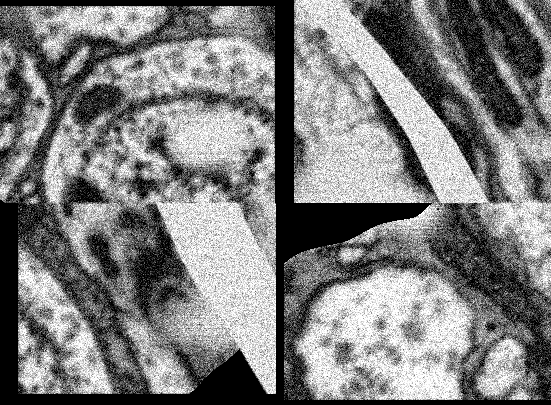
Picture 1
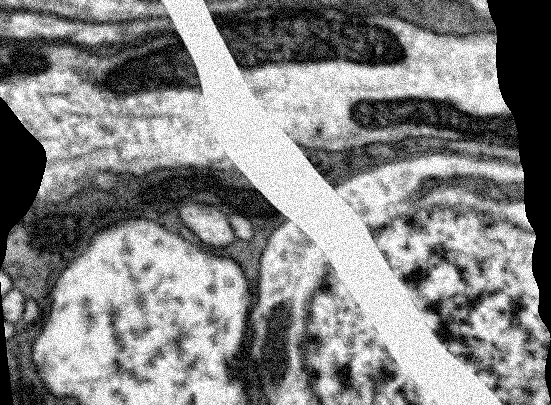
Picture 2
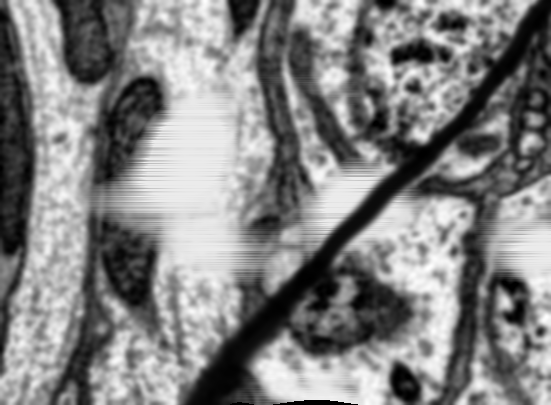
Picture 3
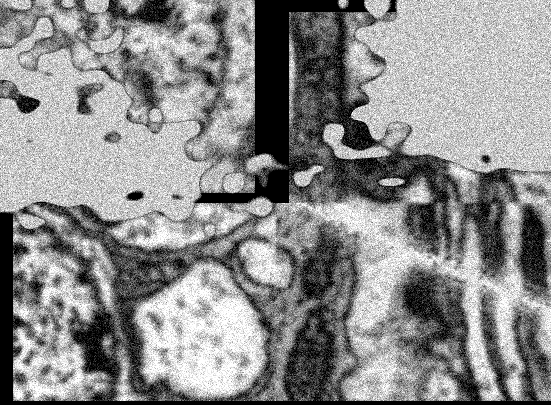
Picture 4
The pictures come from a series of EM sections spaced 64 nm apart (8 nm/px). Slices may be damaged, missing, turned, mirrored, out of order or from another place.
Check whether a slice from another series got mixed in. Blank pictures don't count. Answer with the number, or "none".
none

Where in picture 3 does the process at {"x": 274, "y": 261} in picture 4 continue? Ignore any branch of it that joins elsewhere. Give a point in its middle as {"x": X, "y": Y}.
{"x": 282, "y": 270}

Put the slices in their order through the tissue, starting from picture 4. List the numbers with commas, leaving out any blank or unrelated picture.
4, 1, 2, 3

